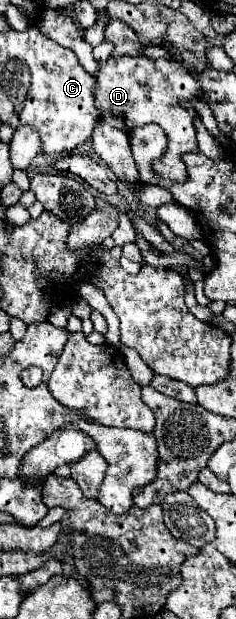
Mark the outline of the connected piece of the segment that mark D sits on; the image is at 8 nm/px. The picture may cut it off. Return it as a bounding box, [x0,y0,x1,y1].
[95,55,201,181]

